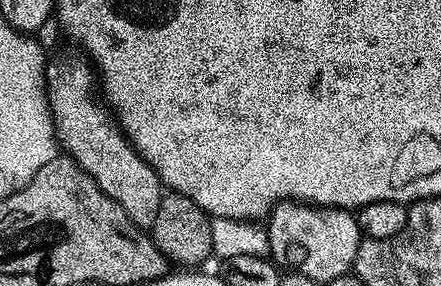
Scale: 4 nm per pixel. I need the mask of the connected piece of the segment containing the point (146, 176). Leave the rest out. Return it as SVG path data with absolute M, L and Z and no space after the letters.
M63 54L60 58L52 57L47 63L47 107L55 126L58 145L66 157L72 158L96 182L101 192L105 192L117 204L121 204L121 208L125 208L134 226L150 228L157 216L157 208L161 208L165 187L155 169L142 157L131 138L127 136L116 115L107 106L105 108L99 103L99 98L95 95L96 71L92 63L86 57L83 58L78 58L75 54Z

